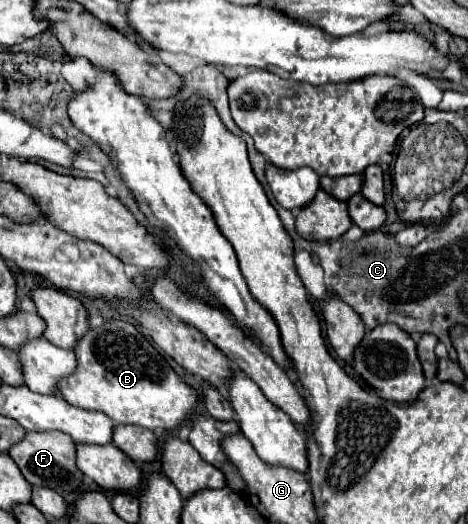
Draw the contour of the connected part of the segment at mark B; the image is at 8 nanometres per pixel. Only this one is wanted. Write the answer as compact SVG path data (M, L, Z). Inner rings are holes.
M105 321L101 327L89 329L89 333L85 333L85 337L81 337L81 341L75 345L75 357L77 369L57 385L61 397L75 407L101 411L115 423L133 423L151 431L175 429L181 421L185 421L187 415L195 411L197 393L177 377L157 347L129 321Z

